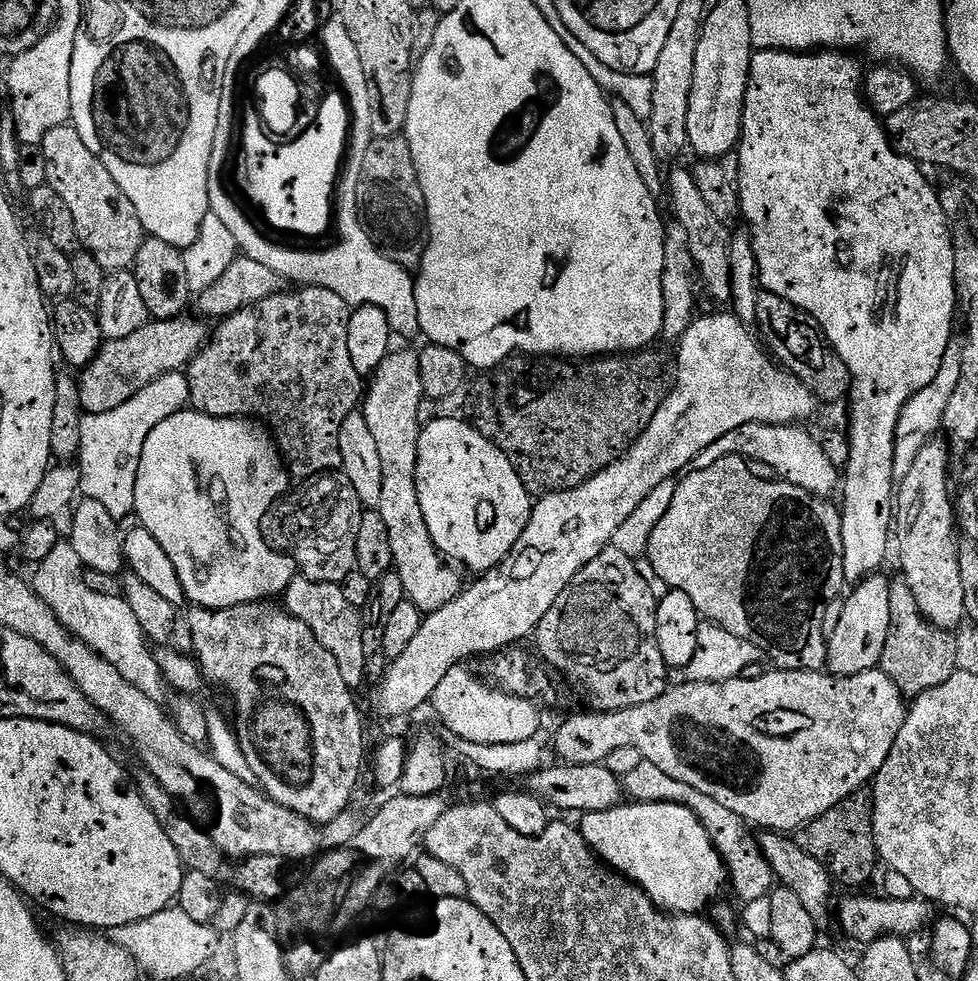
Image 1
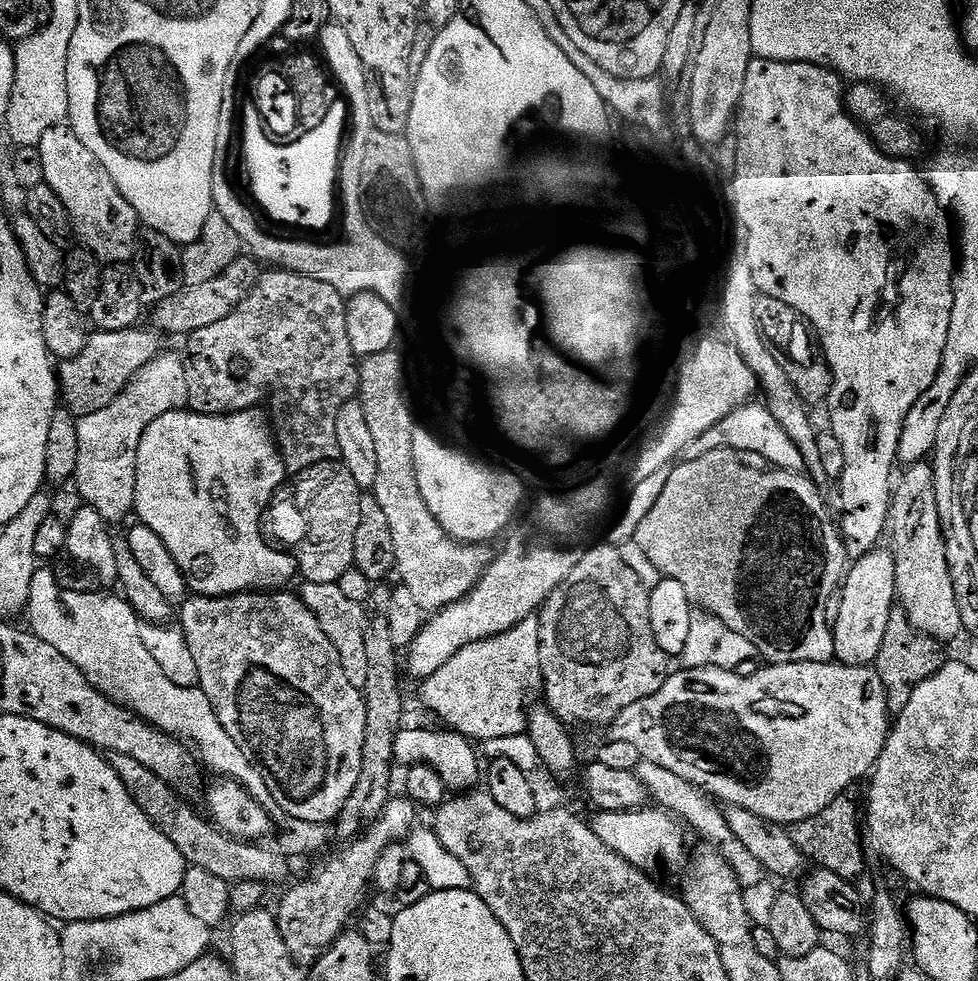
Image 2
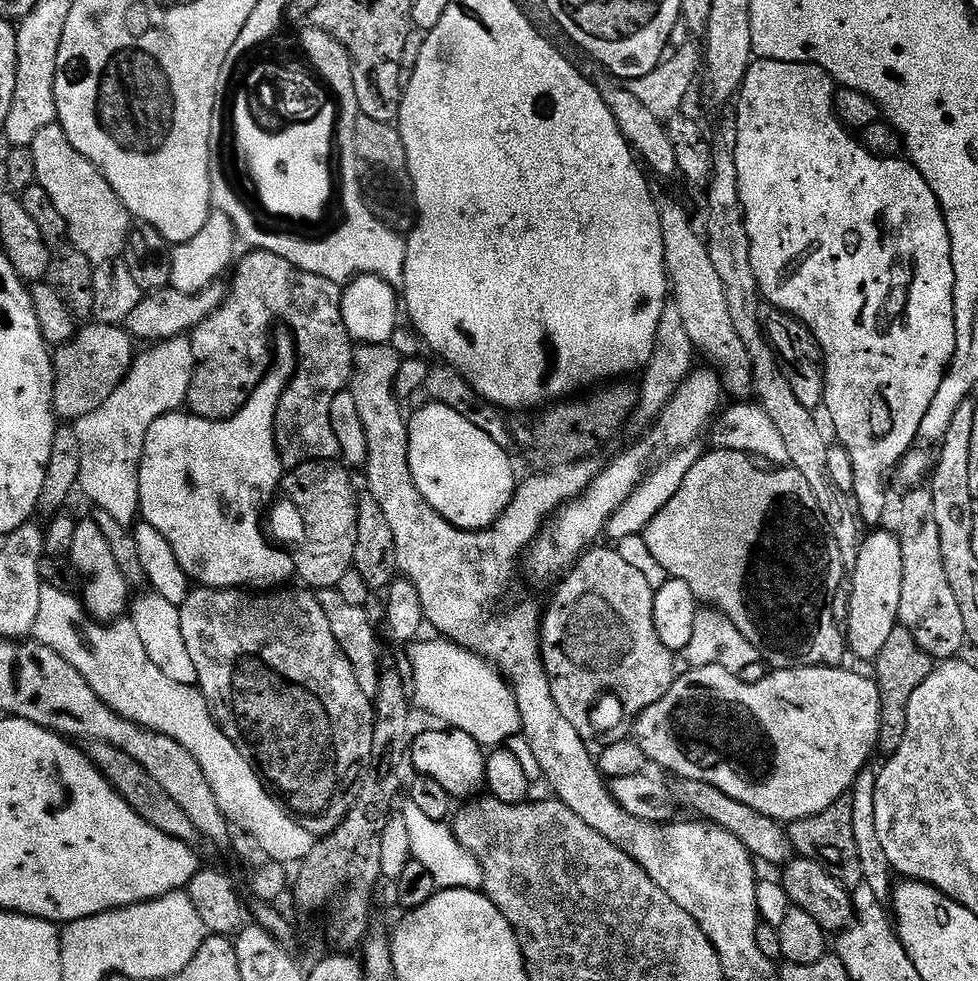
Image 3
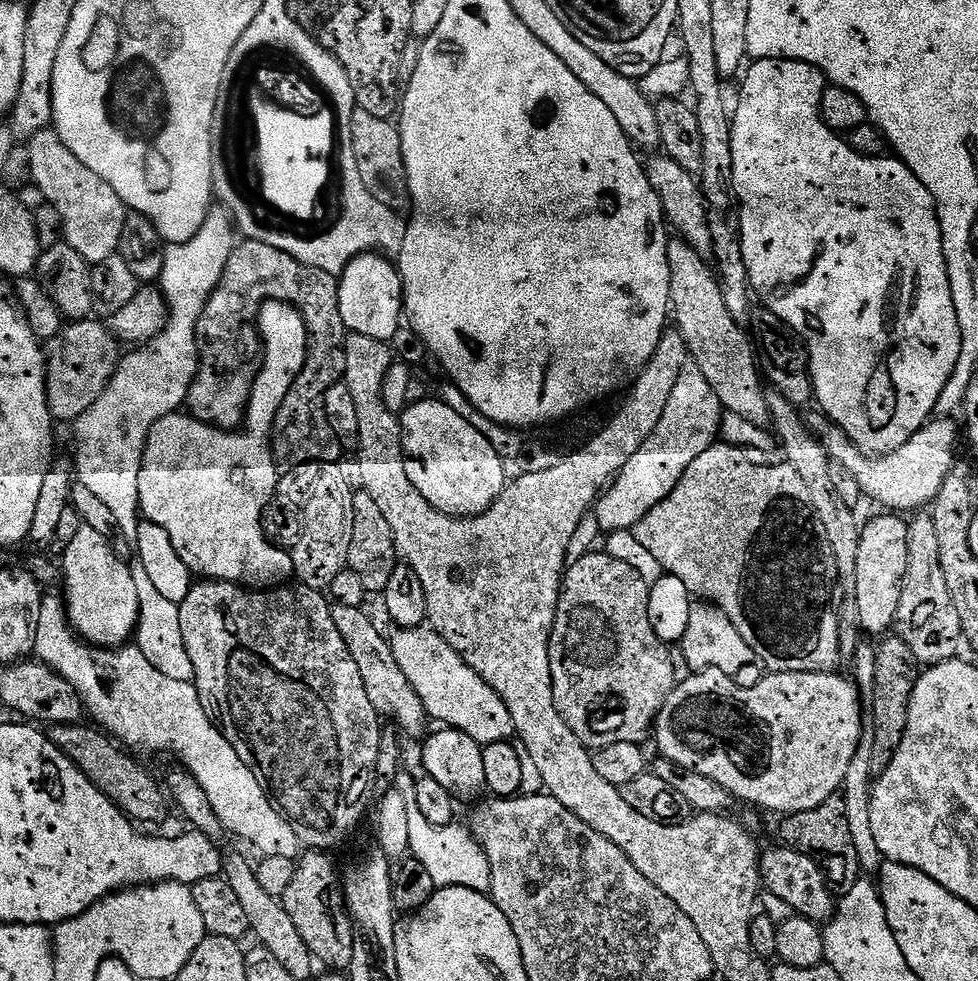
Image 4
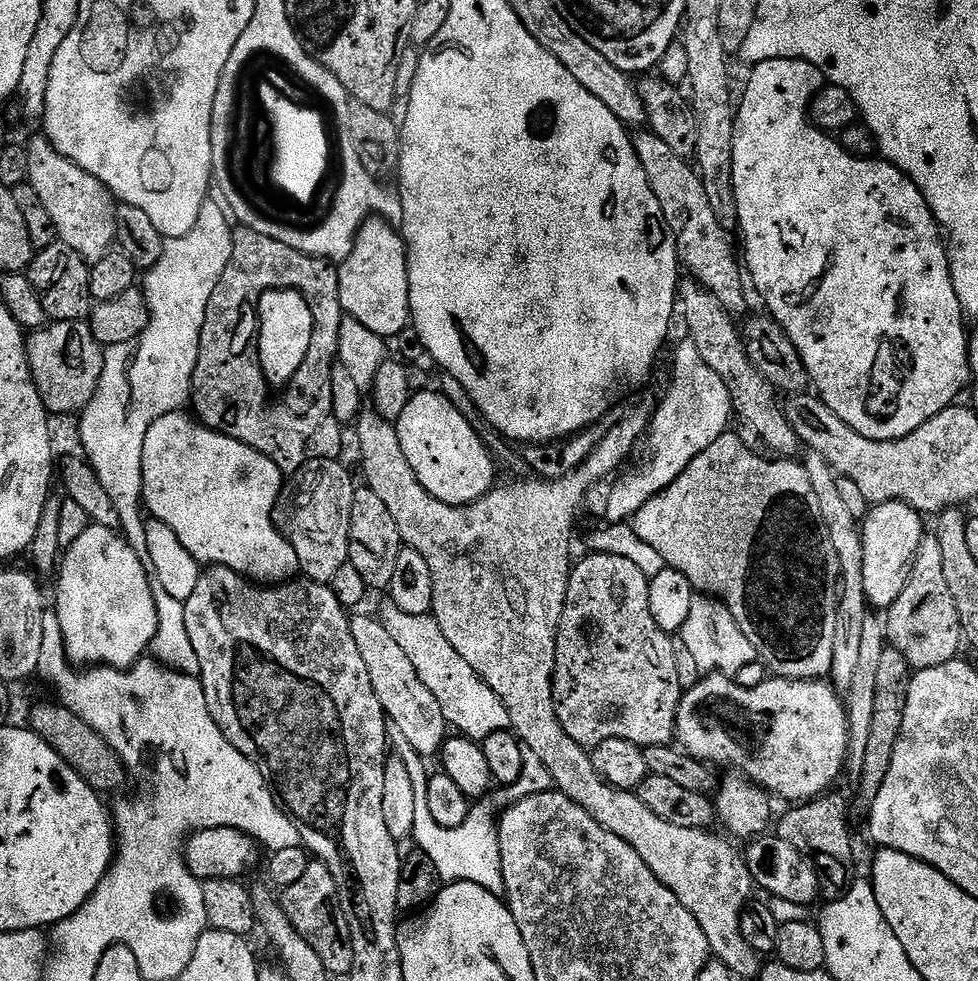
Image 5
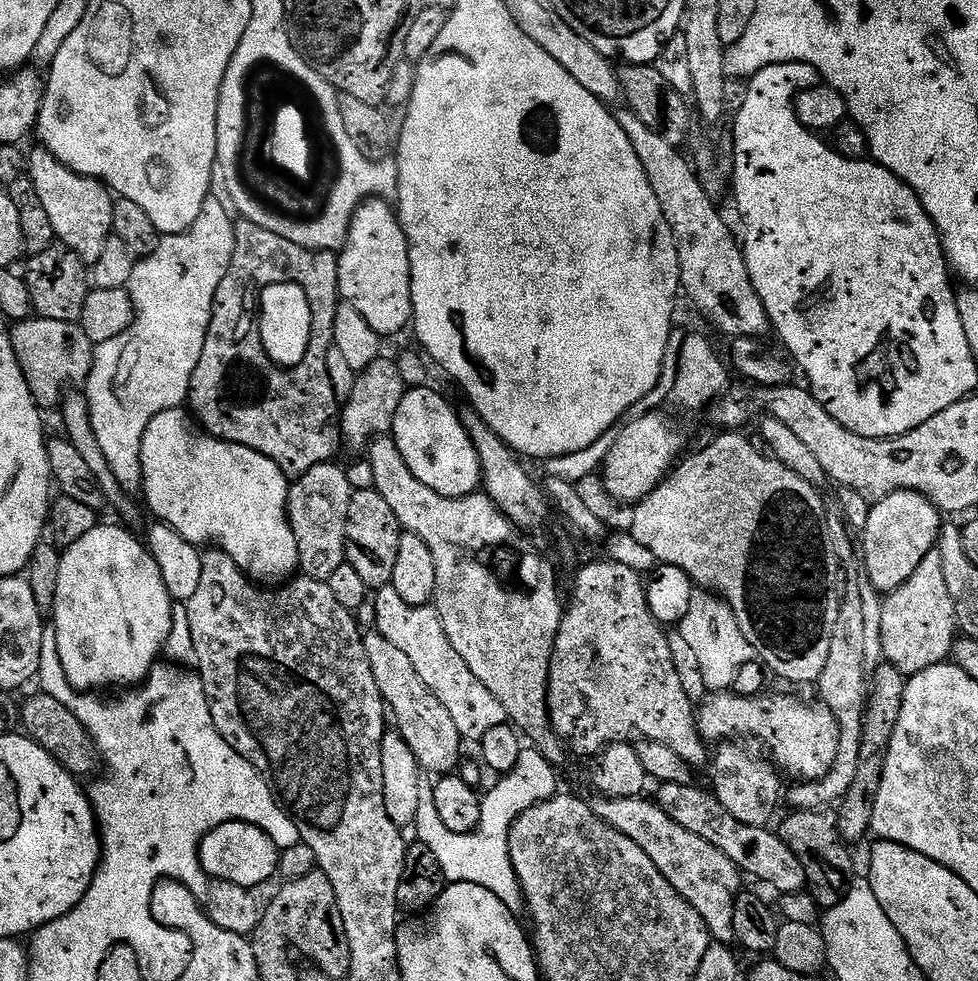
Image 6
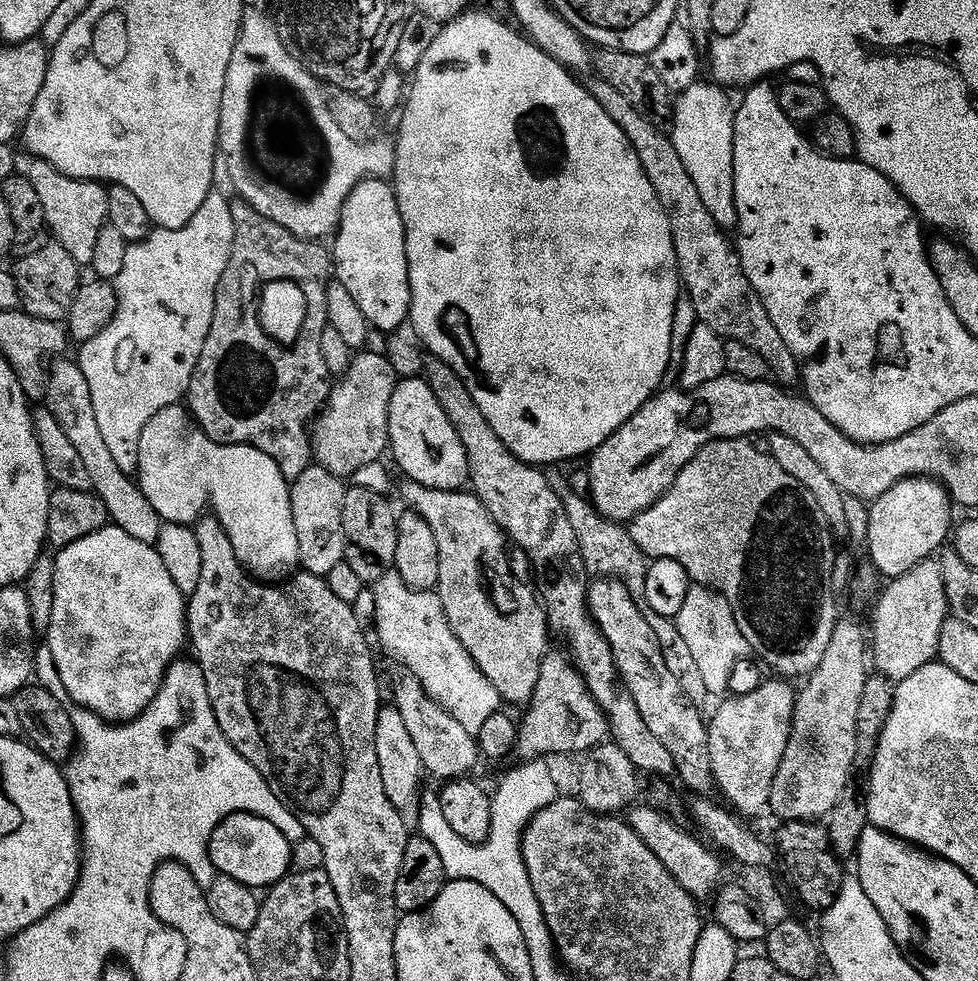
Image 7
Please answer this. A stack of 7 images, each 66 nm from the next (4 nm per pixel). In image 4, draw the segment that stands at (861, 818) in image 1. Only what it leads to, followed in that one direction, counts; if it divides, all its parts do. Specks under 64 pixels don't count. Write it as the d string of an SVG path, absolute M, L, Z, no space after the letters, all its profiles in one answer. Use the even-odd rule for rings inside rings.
M843 795L826 798L822 806L814 806L814 810L802 810L793 816L785 816L779 822L780 836L784 839L781 841L787 847L809 856L823 870L833 889L853 888L857 880L861 879L858 850L854 850L854 841L850 838L850 822L846 822L846 802Z

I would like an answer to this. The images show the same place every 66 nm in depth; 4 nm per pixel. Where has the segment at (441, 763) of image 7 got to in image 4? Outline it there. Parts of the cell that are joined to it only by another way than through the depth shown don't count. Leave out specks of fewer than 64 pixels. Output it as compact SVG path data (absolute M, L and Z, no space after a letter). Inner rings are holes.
M333 603L332 613L334 614L334 626L338 626L338 634L342 634L350 650L350 658L354 658L354 662L358 662L358 670L362 670L362 683L366 685L366 694L370 702L374 702L377 712L385 717L393 716L396 719L395 727L403 735L405 732L408 736L421 735L420 737L423 737L425 735L424 723L429 723L430 717L424 710L422 698L418 698L414 686L410 686L406 674L402 674L392 653L389 637L383 636L376 629L375 622L367 616L364 608Z

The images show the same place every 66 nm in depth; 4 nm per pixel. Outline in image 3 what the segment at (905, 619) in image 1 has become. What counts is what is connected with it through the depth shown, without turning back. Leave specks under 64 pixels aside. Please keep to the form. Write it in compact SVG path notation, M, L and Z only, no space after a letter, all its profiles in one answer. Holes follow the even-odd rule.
M897 626L886 638L886 646L874 661L874 679L880 691L880 742L879 751L884 754L891 754L902 746L902 738L906 738L906 714L910 706L910 698L914 698L914 690L922 686L926 678L930 678L934 667L934 661L918 642L914 642L914 634L902 626Z

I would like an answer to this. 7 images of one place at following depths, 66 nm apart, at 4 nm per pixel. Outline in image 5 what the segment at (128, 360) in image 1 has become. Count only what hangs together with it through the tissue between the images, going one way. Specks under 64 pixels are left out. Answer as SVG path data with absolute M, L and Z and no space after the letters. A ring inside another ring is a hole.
M58 320L35 329L27 337L28 365L32 381L45 410L53 417L83 412L98 388L104 365L104 348L96 341L91 323L84 320Z

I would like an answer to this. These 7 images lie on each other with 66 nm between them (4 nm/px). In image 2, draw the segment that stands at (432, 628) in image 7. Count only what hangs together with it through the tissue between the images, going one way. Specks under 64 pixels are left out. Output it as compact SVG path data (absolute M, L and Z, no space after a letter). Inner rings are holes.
M539 615L527 616L516 628L510 629L509 632L503 632L500 636L492 636L489 640L479 640L477 644L466 646L454 654L454 658L450 658L450 662L446 662L446 666L442 666L442 670L438 670L438 674L434 674L430 679L423 681L424 688L424 704L441 720L441 725L447 726L451 731L459 732L472 742L490 742L494 738L510 738L511 736L523 736L528 731L528 720L530 717L530 703L528 704L528 692L524 689L524 668L539 669L540 666L540 618Z

